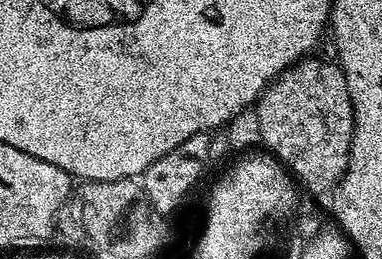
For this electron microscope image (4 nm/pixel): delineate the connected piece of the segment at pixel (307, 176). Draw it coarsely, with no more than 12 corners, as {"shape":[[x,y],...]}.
{"shape":[[300,59],[263,89],[271,152],[314,195],[347,173],[343,69]]}

